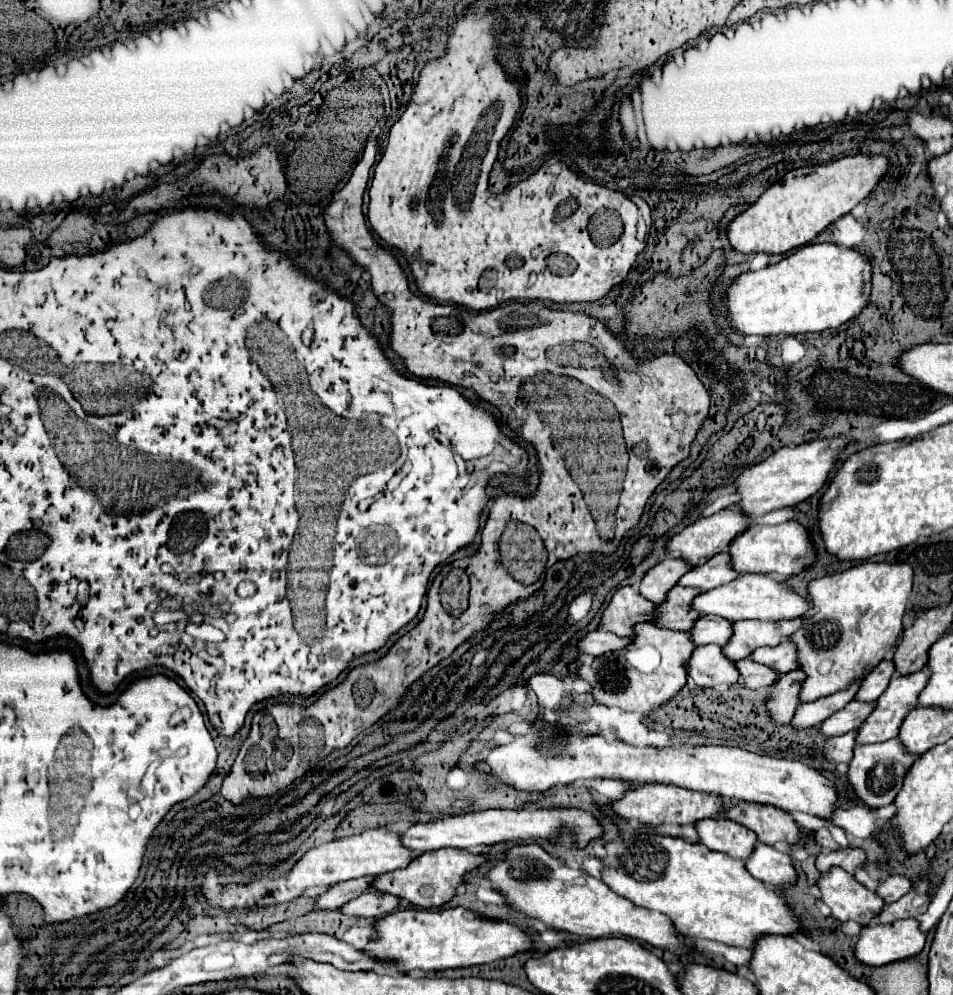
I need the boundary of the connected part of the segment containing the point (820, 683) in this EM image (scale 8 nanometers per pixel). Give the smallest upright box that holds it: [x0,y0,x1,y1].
[791,563,913,727]

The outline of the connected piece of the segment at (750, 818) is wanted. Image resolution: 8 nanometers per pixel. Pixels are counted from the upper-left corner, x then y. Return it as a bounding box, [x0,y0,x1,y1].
[725,801,801,845]

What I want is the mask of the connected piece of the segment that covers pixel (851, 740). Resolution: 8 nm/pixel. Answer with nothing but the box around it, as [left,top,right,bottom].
[825,731,857,763]

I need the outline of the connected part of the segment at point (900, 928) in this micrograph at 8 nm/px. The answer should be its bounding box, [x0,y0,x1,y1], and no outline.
[855,919,927,967]

